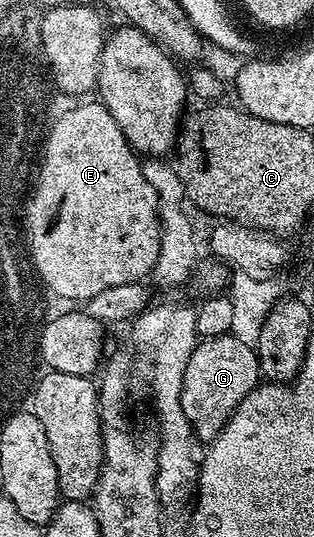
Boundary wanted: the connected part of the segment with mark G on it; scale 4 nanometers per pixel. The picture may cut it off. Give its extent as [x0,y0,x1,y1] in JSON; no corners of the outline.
[182,334,260,441]

